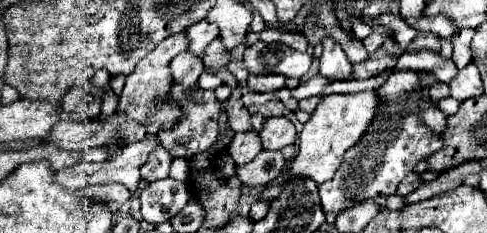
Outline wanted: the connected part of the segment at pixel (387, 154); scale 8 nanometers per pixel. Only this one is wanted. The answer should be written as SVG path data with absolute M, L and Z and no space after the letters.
M394 71L388 81L376 91L380 97L380 111L366 135L344 155L342 167L336 175L318 185L320 203L326 213L340 213L354 203L372 199L384 209L384 197L396 193L398 183L414 169L414 165L442 147L438 135L430 133L418 121L422 91L416 89L416 71Z

